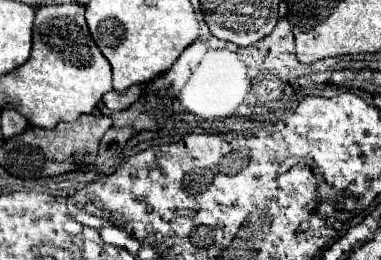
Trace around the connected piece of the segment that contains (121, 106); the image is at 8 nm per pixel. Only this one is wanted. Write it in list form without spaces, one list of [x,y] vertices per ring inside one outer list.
[[[131,86],[127,92],[107,92],[107,96],[103,96],[103,102],[109,110],[113,112],[119,112],[119,110],[127,110],[141,94],[141,88],[139,86]]]

